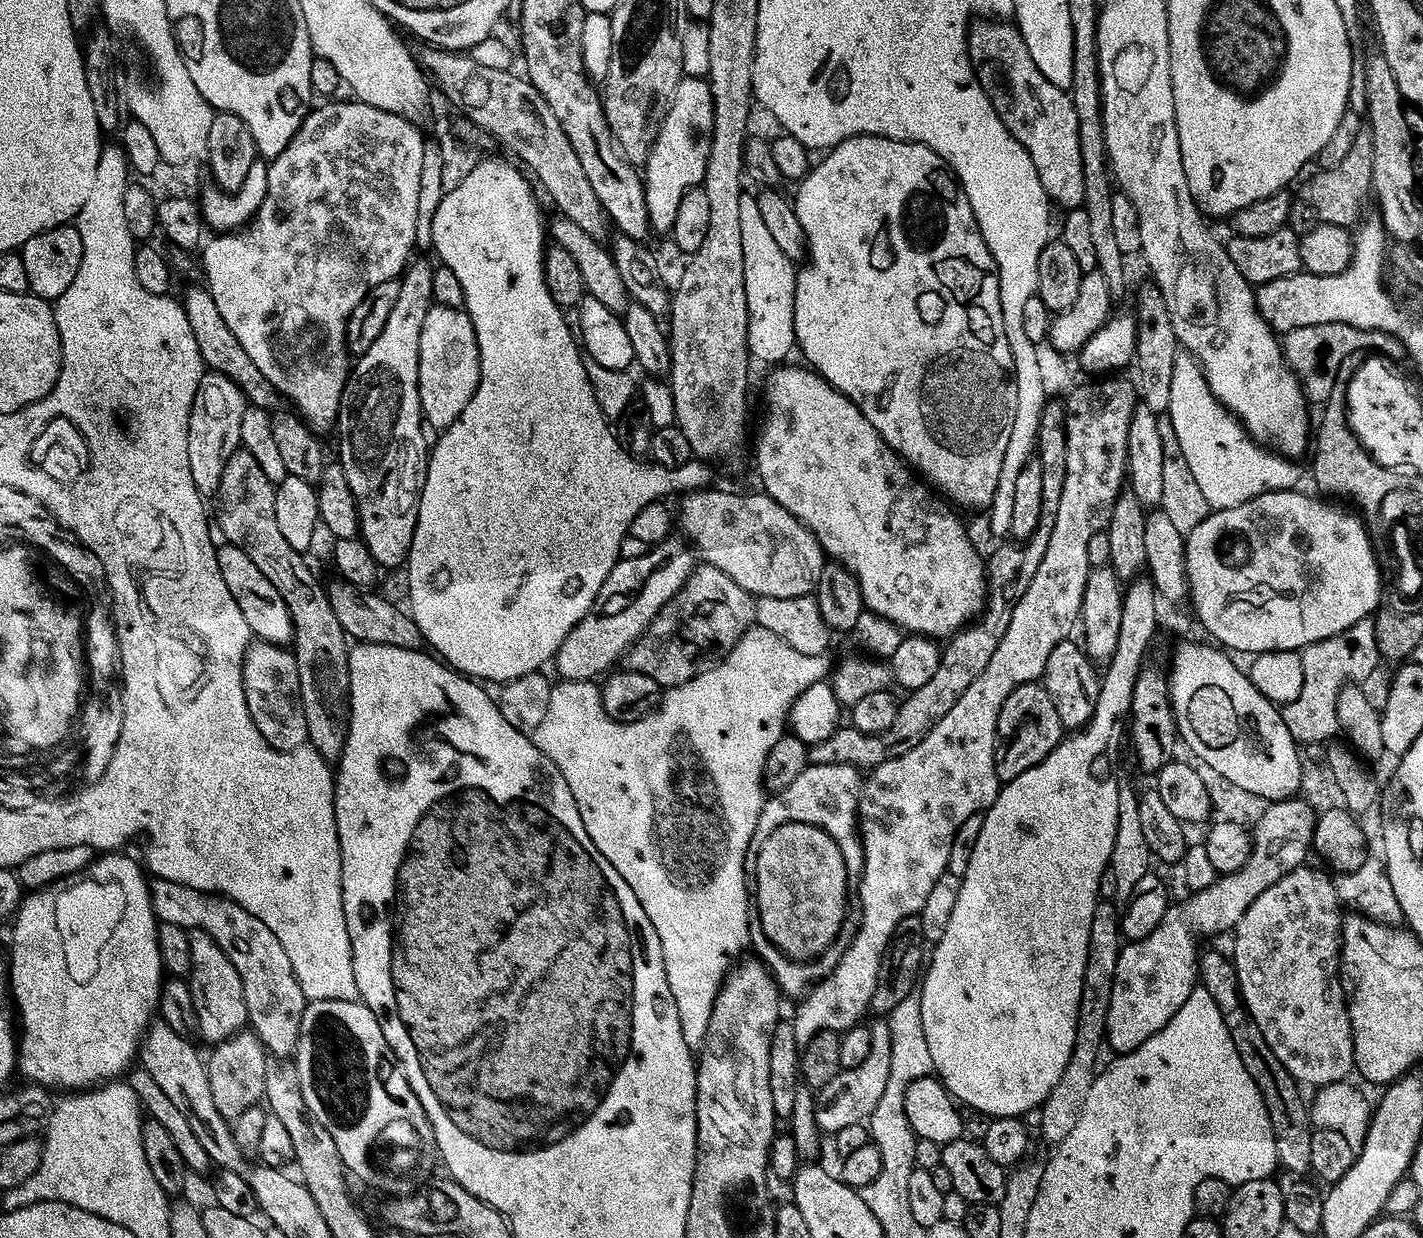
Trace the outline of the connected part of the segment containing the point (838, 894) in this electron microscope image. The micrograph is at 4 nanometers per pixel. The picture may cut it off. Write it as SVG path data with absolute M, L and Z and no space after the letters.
M786 822L771 832L771 834L760 844L756 850L756 884L754 880L754 904L758 906L758 916L760 918L760 928L768 935L768 944L771 947L780 949L785 956L796 960L808 960L811 956L816 956L819 952L824 952L832 944L832 939L840 932L840 927L844 924L844 914L846 912L846 894L848 892L848 872L844 854L840 848L841 843L829 835L827 831L808 823Z

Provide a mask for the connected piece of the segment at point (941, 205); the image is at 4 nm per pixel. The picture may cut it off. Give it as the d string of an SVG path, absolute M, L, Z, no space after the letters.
M855 136L835 144L821 156L824 157L817 164L815 161L799 181L796 200L794 196L796 217L804 231L806 245L806 262L799 265L794 286L795 347L815 371L862 410L866 422L878 430L883 440L953 505L987 509L998 486L998 474L1002 474L1002 458L1006 458L1006 446L1014 426L1014 410L1018 410L1018 372L1012 369L1014 349L1008 344L1002 322L996 263L978 230L974 210L970 210L970 202L960 189L960 181L952 175L944 159L924 144L891 140L885 136Z

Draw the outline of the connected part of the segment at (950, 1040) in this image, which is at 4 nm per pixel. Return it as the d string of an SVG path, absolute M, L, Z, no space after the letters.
M1140 576L1130 583L1132 584L1129 588L1127 585L1123 593L1117 646L1105 667L1106 674L1104 676L1103 673L1101 679L1100 692L1096 697L1096 703L1093 704L1090 723L1083 730L1069 735L1072 736L1069 740L1068 737L1061 739L1056 749L1040 764L1018 774L1018 778L1007 781L996 795L996 801L983 813L984 825L976 836L976 845L972 848L968 869L962 872L958 902L954 902L954 914L950 914L950 922L946 923L945 933L931 949L930 959L927 961L926 971L918 988L918 999L922 1010L922 1030L926 1038L926 1046L930 1046L930 1058L935 1075L948 1089L948 1093L965 1109L968 1107L976 1112L985 1112L988 1118L998 1116L1020 1118L1025 1115L1023 1112L1028 1112L1031 1108L1032 1111L1039 1109L1050 1094L1050 1090L1054 1090L1054 1082L1062 1078L1062 1070L1066 1070L1066 1062L1070 1062L1070 1054L1076 1045L1076 1023L1080 1017L1080 1002L1086 995L1084 971L1088 961L1090 926L1098 903L1096 891L1100 888L1100 875L1106 872L1112 858L1112 847L1116 841L1116 823L1120 817L1118 806L1120 789L1117 781L1114 782L1108 777L1108 743L1115 738L1116 727L1123 722L1125 725L1129 717L1133 690L1141 675L1140 664L1149 644L1154 640L1154 637L1148 633L1148 592L1153 588L1152 582L1149 577Z

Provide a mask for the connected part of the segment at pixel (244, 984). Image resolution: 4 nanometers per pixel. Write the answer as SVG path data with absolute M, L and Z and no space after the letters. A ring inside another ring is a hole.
M153 879L150 895L157 921L204 932L230 958L234 970L238 970L240 975L239 991L244 994L251 1031L256 1033L273 1057L291 1057L296 1051L299 1022L306 1001L302 986L294 974L294 966L290 966L290 958L286 958L286 950L282 950L282 942L274 938L270 926L254 918L254 914L227 896L199 892L178 882Z

